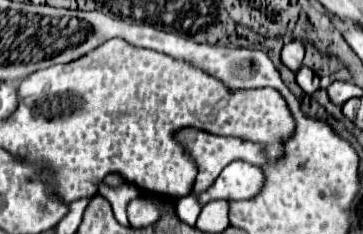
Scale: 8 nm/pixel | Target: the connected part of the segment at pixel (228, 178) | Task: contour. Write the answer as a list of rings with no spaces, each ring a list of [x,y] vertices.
[[[236,159],[224,167],[216,183],[206,193],[200,193],[196,197],[202,205],[212,199],[226,199],[226,201],[252,199],[260,191],[262,179],[264,173],[258,167]]]

